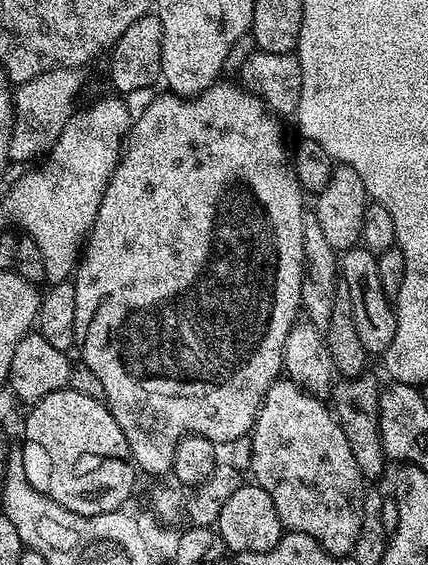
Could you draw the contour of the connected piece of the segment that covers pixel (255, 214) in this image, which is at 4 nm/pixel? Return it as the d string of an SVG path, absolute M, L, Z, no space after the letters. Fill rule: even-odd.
M220 79L215 84L209 86L201 94L193 97L177 96L166 94L159 96L156 100L151 100L143 108L143 113L134 117L130 132L123 145L122 153L119 157L119 165L113 170L109 178L109 186L105 186L105 194L101 198L101 210L97 210L95 225L87 233L85 247L80 255L78 265L73 273L73 283L77 294L77 326L75 327L75 342L77 345L78 359L85 366L97 374L102 387L105 389L104 401L108 410L113 414L117 426L121 426L121 434L125 434L125 442L131 451L132 461L140 473L148 472L151 476L168 475L173 466L173 454L177 450L177 442L185 435L200 436L209 438L216 446L227 446L235 439L248 435L255 426L255 415L259 412L259 407L263 404L265 394L273 382L280 379L283 372L283 351L285 350L285 338L289 338L289 330L301 315L303 303L301 302L301 286L303 285L303 213L305 205L305 193L299 184L299 179L295 173L295 165L292 164L289 155L289 148L283 145L283 128L280 117L276 116L270 108L264 104L260 96L244 88L242 83L234 82L230 84L230 79Z

